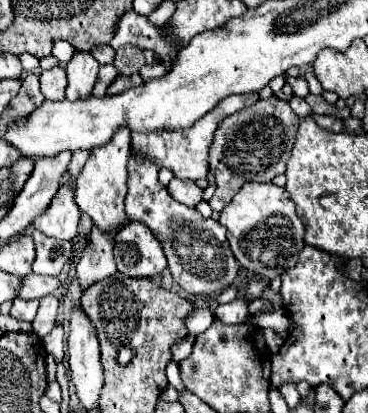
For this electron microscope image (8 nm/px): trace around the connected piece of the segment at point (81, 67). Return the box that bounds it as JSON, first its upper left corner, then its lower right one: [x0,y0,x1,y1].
[65,51,99,101]

